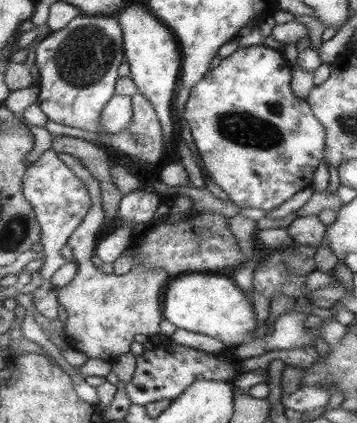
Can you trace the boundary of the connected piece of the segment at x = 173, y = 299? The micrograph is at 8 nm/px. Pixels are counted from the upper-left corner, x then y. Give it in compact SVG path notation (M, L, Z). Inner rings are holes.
M191 273L169 279L162 296L161 311L162 317L176 328L217 339L227 345L227 350L232 349L231 345L245 343L255 329L251 305L227 277L219 277L219 274Z

